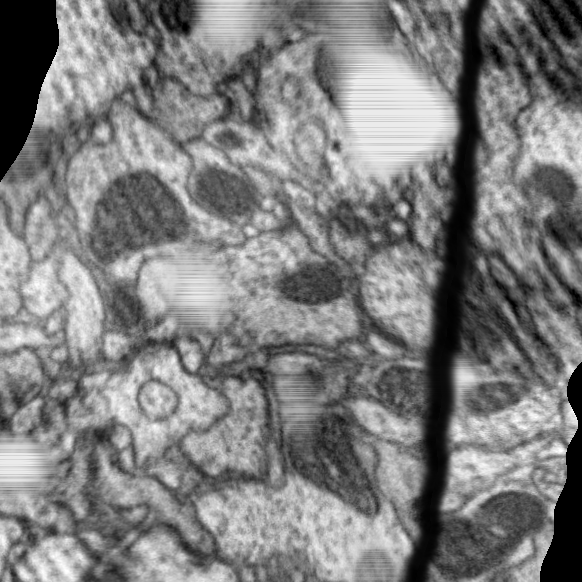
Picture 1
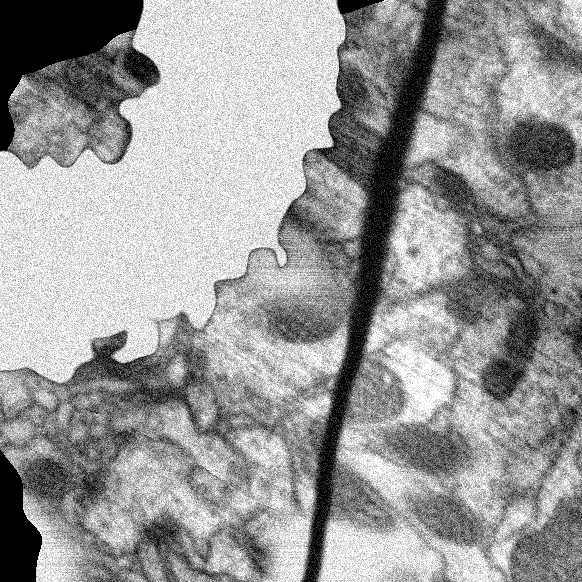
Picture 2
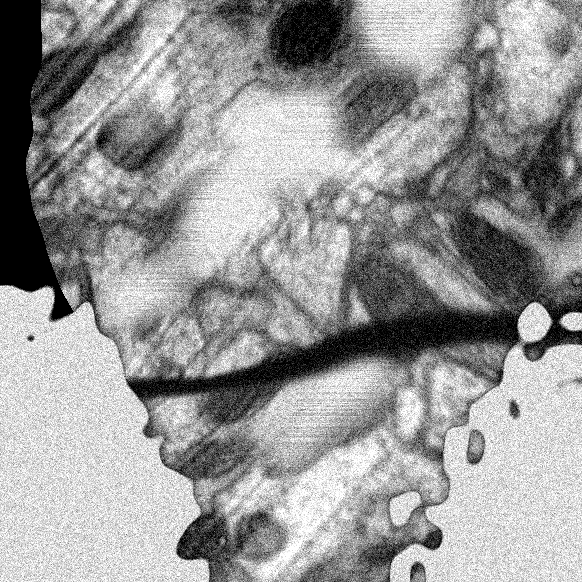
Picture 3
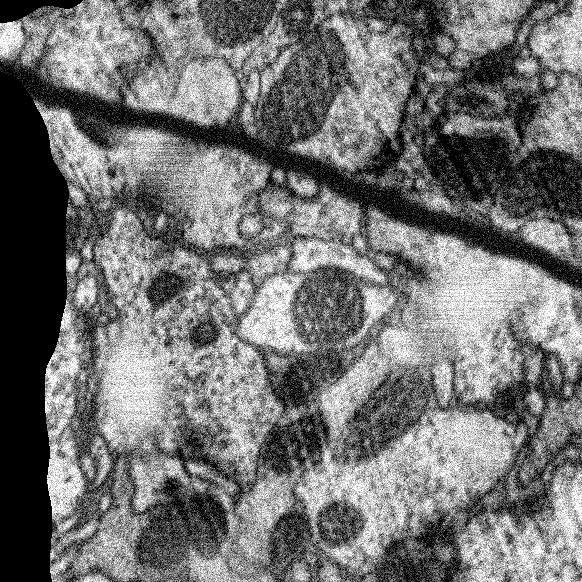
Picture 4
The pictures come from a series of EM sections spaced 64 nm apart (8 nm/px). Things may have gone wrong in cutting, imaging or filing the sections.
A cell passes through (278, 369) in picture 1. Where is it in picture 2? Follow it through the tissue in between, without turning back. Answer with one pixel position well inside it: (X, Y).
(399, 389)

